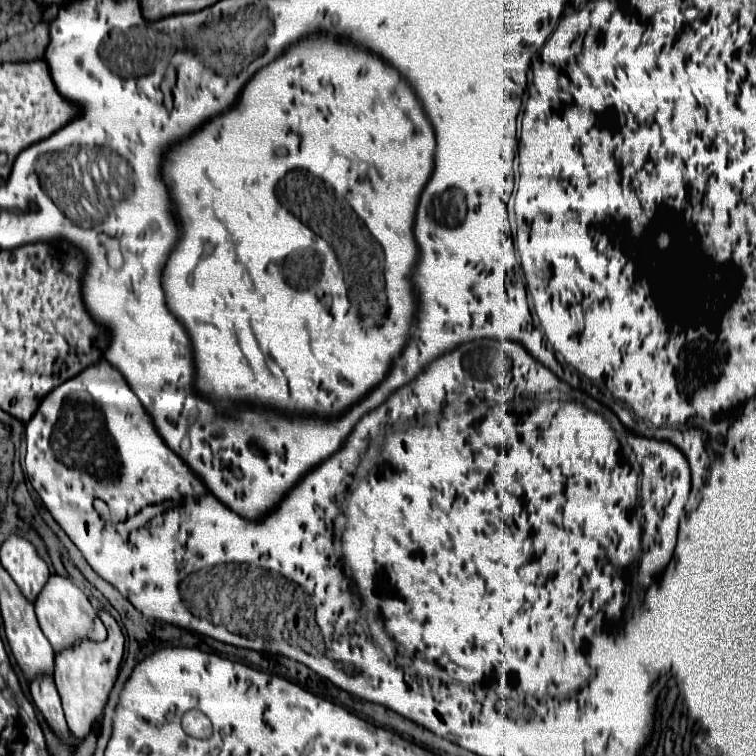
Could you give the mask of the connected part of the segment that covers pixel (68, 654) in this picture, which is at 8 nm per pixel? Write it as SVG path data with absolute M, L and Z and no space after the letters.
M97 609L99 619L107 625L105 641L79 641L75 649L63 649L63 653L55 653L55 685L59 697L63 699L63 711L67 717L67 725L73 737L83 739L91 731L93 721L97 721L103 713L103 705L113 687L113 681L119 671L119 663L123 657L123 633L117 621L105 609Z

